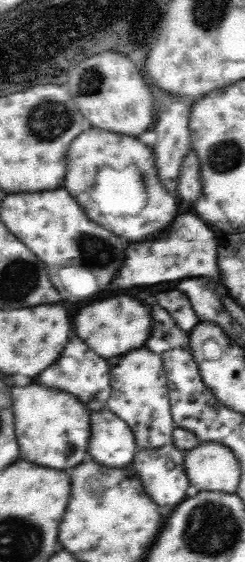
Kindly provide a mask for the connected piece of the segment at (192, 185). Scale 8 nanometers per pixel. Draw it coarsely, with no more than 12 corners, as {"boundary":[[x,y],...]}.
{"boundary":[[191,148],[183,158],[176,193],[191,205],[201,196],[200,160]]}

